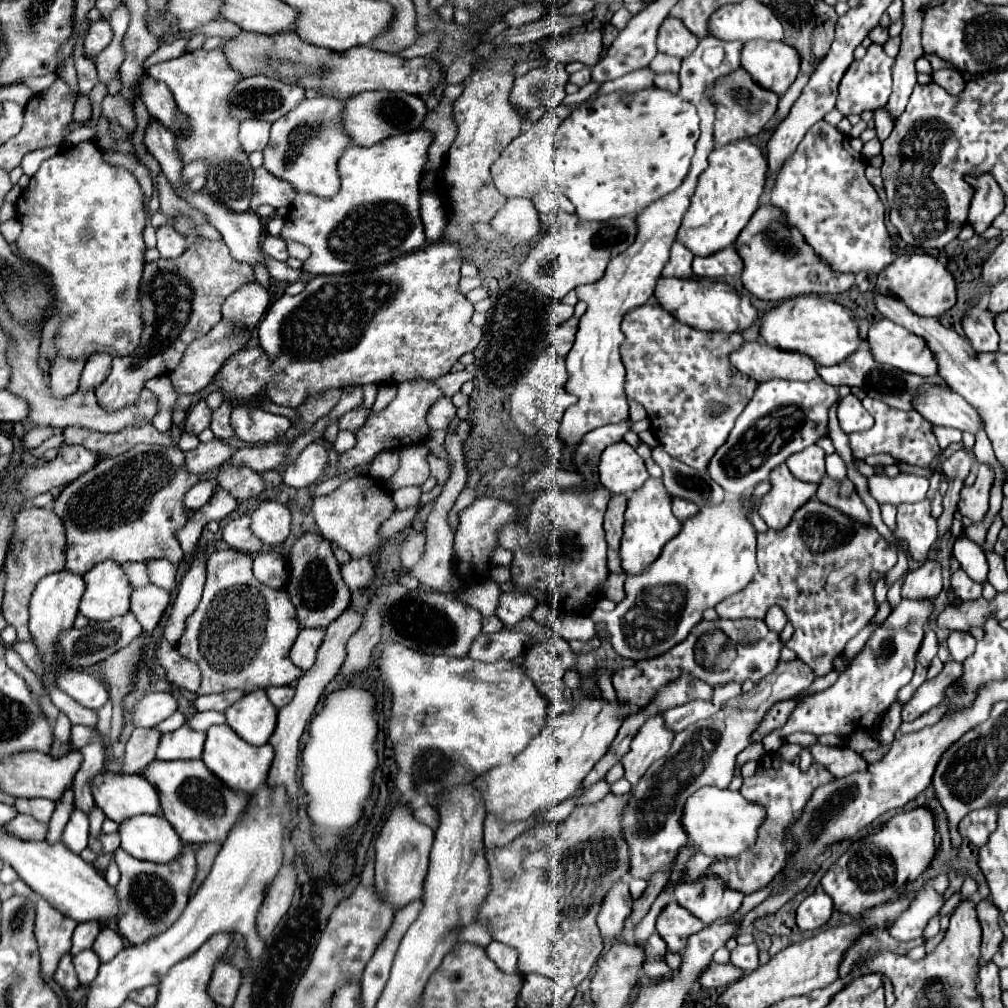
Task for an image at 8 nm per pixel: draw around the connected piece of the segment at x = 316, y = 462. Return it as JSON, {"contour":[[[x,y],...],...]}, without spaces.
{"contour":[[[309,443],[301,455],[283,471],[283,483],[289,487],[309,487],[319,481],[327,463],[327,451],[319,443]]]}

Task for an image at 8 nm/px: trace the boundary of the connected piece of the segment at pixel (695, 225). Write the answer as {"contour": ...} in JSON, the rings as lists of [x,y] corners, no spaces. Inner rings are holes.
{"contour":[[[745,139],[713,149],[709,155],[709,167],[699,175],[691,207],[677,231],[677,241],[699,257],[713,255],[719,249],[733,245],[761,203],[761,195],[765,191],[765,171],[765,157],[753,141]]]}

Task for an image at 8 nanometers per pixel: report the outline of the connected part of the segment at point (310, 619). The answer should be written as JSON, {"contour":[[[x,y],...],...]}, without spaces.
{"contour":[[[305,533],[293,545],[289,561],[291,561],[291,579],[287,585],[287,593],[297,609],[299,627],[325,629],[333,619],[337,619],[337,615],[341,615],[341,611],[349,607],[349,601],[351,601],[351,593],[341,579],[339,563],[331,551],[331,543],[321,535]]]}

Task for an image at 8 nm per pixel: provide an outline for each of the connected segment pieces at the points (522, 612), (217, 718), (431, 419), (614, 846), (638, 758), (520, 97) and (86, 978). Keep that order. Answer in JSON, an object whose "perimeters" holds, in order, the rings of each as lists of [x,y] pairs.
{"perimeters":[[[[509,591],[509,593],[501,593],[495,615],[503,621],[505,627],[513,627],[521,619],[529,617],[535,607],[537,607],[535,597],[531,597],[523,591]]],[[[203,711],[203,713],[195,713],[191,719],[185,721],[193,731],[207,731],[209,725],[217,725],[217,723],[225,723],[225,715],[223,713],[215,713],[215,711]]],[[[449,397],[437,399],[437,401],[431,405],[429,413],[427,413],[427,423],[429,423],[429,427],[431,427],[431,429],[447,429],[449,423],[451,423],[451,419],[455,417],[455,411],[457,411],[457,409],[455,409],[455,405],[451,403]]],[[[605,795],[601,801],[597,801],[593,805],[579,805],[563,823],[557,823],[557,825],[537,825],[537,827],[525,831],[523,835],[515,837],[507,847],[489,849],[487,851],[493,891],[489,893],[487,903],[481,905],[477,921],[489,921],[493,925],[493,929],[495,929],[493,931],[493,939],[501,941],[505,945],[511,945],[511,947],[515,947],[519,951],[519,967],[517,969],[519,969],[521,975],[525,975],[525,973],[539,973],[539,975],[545,975],[545,977],[549,977],[553,981],[567,981],[567,989],[577,987],[585,977],[591,975],[591,969],[593,969],[597,957],[603,951],[603,939],[601,939],[599,927],[595,923],[597,911],[601,909],[603,893],[609,891],[609,883],[613,883],[613,879],[619,879],[619,877],[623,877],[629,871],[629,849],[627,849],[627,843],[621,839],[621,807],[625,807],[625,799],[629,799],[629,795],[619,795],[619,797],[617,795]]],[[[661,715],[651,717],[647,723],[643,723],[637,735],[633,737],[629,751],[621,759],[621,765],[625,767],[625,779],[631,785],[637,783],[637,779],[645,775],[651,763],[667,755],[673,737],[675,735],[665,727]]],[[[551,61],[545,67],[531,69],[523,77],[515,79],[511,103],[523,109],[557,107],[565,97],[567,79],[569,75],[561,61]]],[[[85,949],[79,955],[73,957],[73,965],[75,965],[75,973],[81,985],[89,985],[95,977],[97,977],[97,969],[99,969],[99,957],[95,955],[93,949]]]]}

